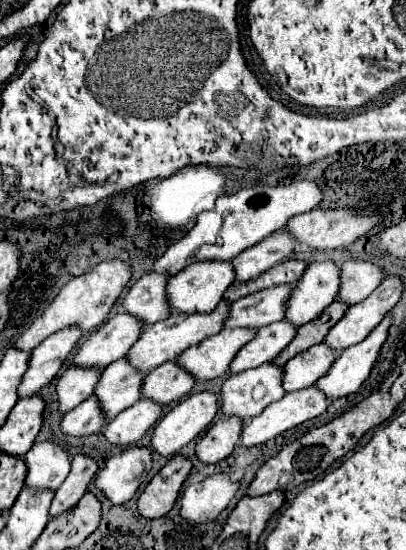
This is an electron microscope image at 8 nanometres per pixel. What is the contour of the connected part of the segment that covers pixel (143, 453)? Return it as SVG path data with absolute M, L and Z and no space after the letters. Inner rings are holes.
M130 446L112 456L96 474L94 484L112 504L128 502L152 470L152 450L144 446Z

